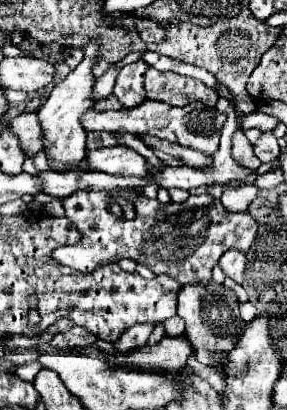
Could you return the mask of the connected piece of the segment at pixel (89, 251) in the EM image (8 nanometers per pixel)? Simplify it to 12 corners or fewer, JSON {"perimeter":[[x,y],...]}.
{"perimeter":[[130,191],[62,201],[82,241],[58,263],[84,273],[130,257],[180,285],[208,283],[258,223],[212,195],[164,205]]}

